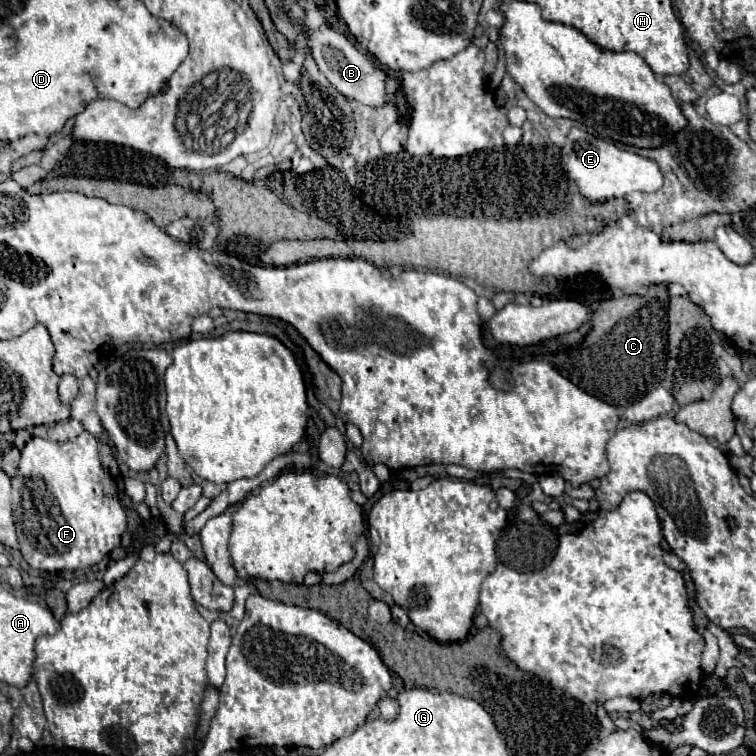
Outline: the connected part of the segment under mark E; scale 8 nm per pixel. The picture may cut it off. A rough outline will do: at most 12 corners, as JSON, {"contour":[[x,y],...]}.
{"contour":[[572,128],[562,164],[592,204],[656,192],[656,162]]}

